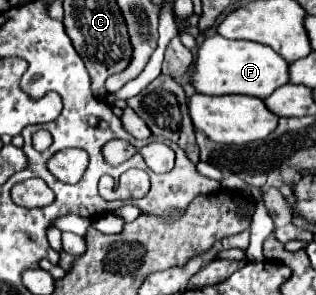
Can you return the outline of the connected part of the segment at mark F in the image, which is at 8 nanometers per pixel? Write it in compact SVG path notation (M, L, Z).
M213 34L203 40L197 50L195 70L189 78L191 86L199 94L225 96L225 94L247 94L265 100L279 86L289 82L287 62L269 46L249 42L249 40L227 40L219 34Z

